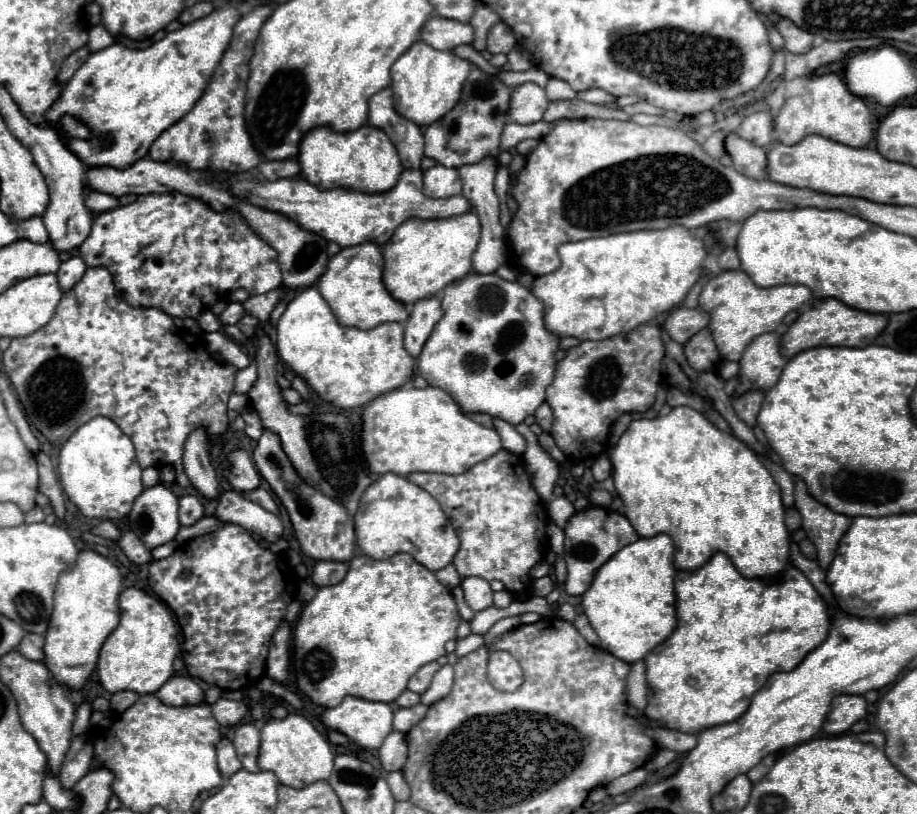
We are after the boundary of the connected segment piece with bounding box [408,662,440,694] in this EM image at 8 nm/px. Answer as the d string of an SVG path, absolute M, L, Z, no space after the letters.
M438 662L424 664L424 666L410 678L410 682L408 682L408 690L422 694L422 692L428 688L428 684L430 684L430 680L432 680L432 676L434 676L434 672L436 672L438 668L440 668Z

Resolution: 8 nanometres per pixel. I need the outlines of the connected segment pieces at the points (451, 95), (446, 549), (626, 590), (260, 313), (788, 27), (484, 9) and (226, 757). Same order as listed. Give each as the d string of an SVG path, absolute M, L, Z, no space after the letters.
M422 40L414 42L390 70L396 112L418 126L430 126L438 122L446 112L450 112L450 108L454 108L454 104L458 104L468 72L470 62L454 56L450 50L442 52L430 48Z
M392 472L382 474L362 494L358 512L354 516L354 528L356 544L366 556L386 560L398 552L406 552L432 572L452 564L460 548L460 538L442 506L426 490Z
M666 534L640 538L602 564L582 594L582 608L600 638L600 648L632 664L662 644L676 628L674 576L674 542Z
M272 290L272 292L268 292L268 294L250 296L242 306L244 306L244 310L246 310L250 316L254 316L254 318L260 320L261 326L266 326L270 312L272 312L272 308L276 306L278 300L280 300L280 290Z
M780 18L778 22L776 22L776 28L778 28L778 32L782 34L782 38L784 38L784 50L788 50L788 52L796 52L796 54L802 54L802 52L808 52L810 50L810 46L812 46L812 40L814 40L814 36L810 34L810 32L804 32L804 30L800 30L798 26L794 26L790 20L786 20L786 18Z
M478 4L472 20L470 20L470 26L474 28L474 48L484 52L486 50L486 38L488 38L488 32L490 28L498 22L498 14L494 14L486 4Z
M222 738L222 742L218 744L218 770L222 774L224 780L228 780L234 772L238 772L242 768L236 752L234 752L234 746L228 738Z

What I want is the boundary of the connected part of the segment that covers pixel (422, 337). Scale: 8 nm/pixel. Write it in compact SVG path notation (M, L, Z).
M426 298L418 300L412 308L412 314L406 322L406 334L404 334L404 348L410 352L410 356L418 356L430 338L430 332L434 330L434 324L442 318L442 308L438 298Z

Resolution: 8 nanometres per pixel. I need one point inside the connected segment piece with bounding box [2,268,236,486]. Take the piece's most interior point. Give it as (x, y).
(98, 356)

